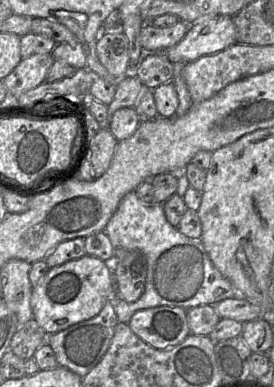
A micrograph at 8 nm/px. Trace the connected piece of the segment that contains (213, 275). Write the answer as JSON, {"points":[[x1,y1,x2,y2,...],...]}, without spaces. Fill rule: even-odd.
{"points":[[135,190,127,193,105,229,114,248,142,252,147,261,145,289,134,302,115,299,113,304,119,323,128,323,133,314,142,309,156,306,180,307,186,310,215,305,233,297,239,297,237,289,212,263,200,238,189,238,166,219,163,203,144,204]]}

